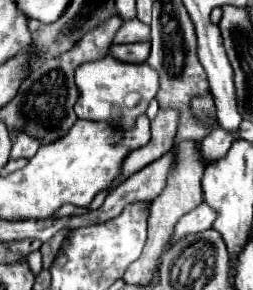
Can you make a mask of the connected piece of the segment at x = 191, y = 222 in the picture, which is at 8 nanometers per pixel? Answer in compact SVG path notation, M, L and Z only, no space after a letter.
M203 201L199 207L195 207L193 211L189 211L187 215L183 215L183 217L179 219L179 223L175 225L175 233L173 233L171 241L169 241L169 247L171 247L173 241L177 241L179 237L185 237L185 235L193 235L193 233L201 233L201 231L205 231L205 229L211 229L215 217L217 217L217 211L211 209L211 207Z

